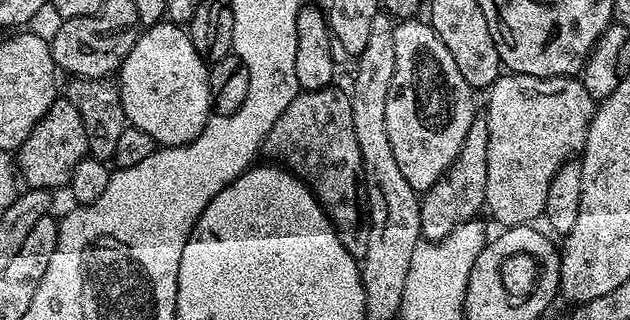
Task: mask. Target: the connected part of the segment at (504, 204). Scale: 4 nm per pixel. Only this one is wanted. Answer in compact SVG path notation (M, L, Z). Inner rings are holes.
M501 74L499 79L487 88L488 128L490 129L490 153L486 157L486 197L484 206L501 228L532 225L544 213L546 195L550 183L564 163L579 156L584 150L586 133L594 117L597 100L586 93L583 82L571 75L558 77L530 77L529 75Z

